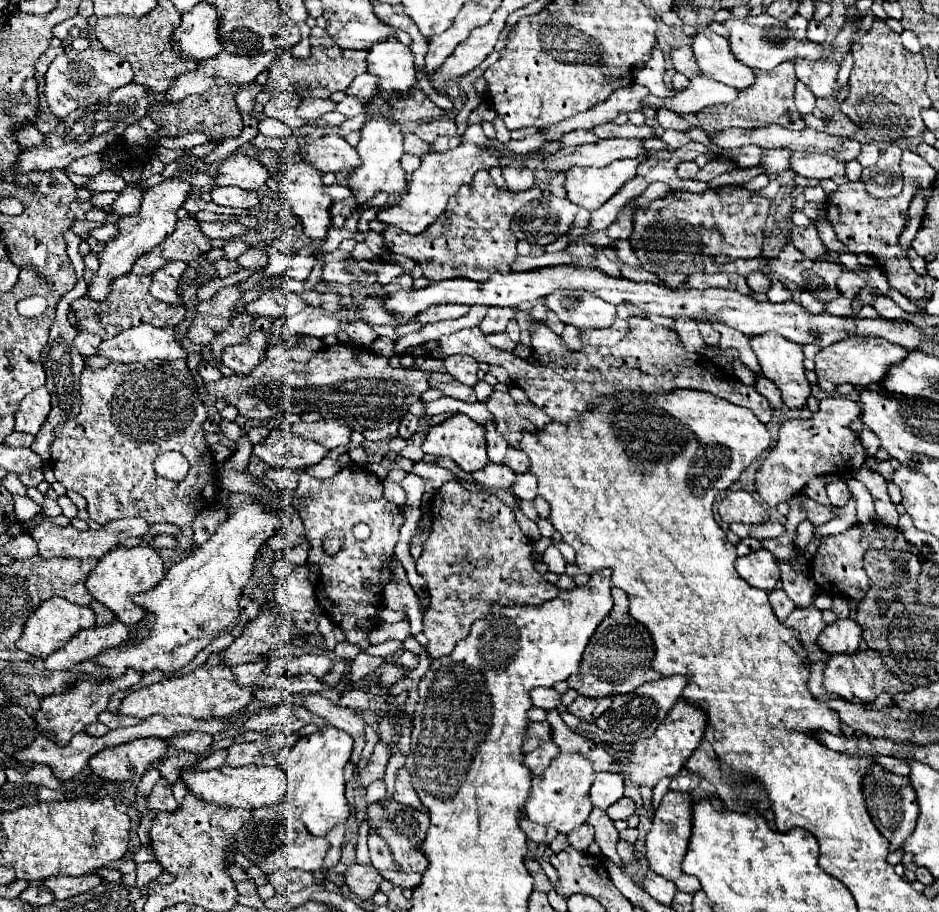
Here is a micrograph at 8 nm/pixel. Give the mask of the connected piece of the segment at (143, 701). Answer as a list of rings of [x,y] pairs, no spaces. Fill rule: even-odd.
[[[199,666],[185,676],[169,678],[151,686],[143,686],[135,692],[129,692],[119,712],[137,718],[161,714],[161,716],[191,716],[195,720],[211,720],[211,718],[225,720],[245,710],[253,702],[253,692],[255,692],[253,686],[251,688],[239,686],[235,674],[231,670],[225,670],[223,666]]]

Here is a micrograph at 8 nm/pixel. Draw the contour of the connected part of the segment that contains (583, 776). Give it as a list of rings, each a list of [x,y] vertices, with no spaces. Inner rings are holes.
[[[559,754],[551,766],[541,774],[533,776],[531,798],[527,800],[527,818],[541,826],[551,826],[561,834],[569,834],[583,826],[591,814],[591,802],[587,798],[591,782],[595,778],[591,760],[581,754]]]

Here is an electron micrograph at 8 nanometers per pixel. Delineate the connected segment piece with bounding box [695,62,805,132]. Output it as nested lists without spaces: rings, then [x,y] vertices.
[[[783,62],[779,68],[775,68],[771,72],[753,70],[753,74],[755,74],[755,84],[741,90],[739,96],[731,104],[707,108],[707,110],[701,110],[699,114],[695,114],[701,122],[701,126],[707,132],[723,130],[729,126],[759,128],[759,126],[767,126],[767,124],[779,124],[779,126],[787,126],[791,130],[803,130],[805,122],[801,120],[799,114],[795,114],[795,104],[793,104],[793,88],[797,82],[793,62]]]

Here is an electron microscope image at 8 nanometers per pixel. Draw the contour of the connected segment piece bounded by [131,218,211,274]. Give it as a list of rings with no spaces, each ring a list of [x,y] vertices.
[[[183,218],[177,220],[175,232],[165,238],[159,246],[155,246],[151,252],[143,254],[135,264],[133,270],[135,274],[153,274],[161,266],[181,260],[181,262],[193,262],[201,254],[211,250],[211,238],[207,238],[201,232],[199,220],[195,218]]]

